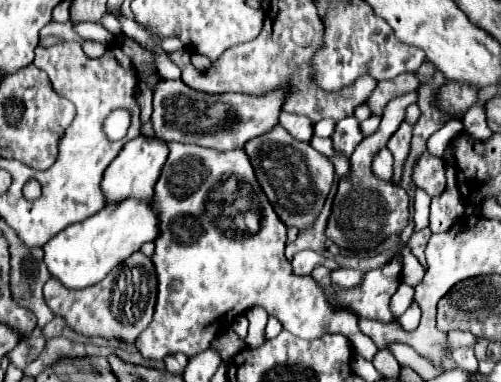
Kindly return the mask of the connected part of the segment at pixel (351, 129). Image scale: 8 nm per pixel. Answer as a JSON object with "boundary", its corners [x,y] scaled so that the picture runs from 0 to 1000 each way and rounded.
{"boundary":[[[695,304],[679,314],[671,330],[667,351],[661,359],[667,390],[685,403],[685,411],[699,411],[721,369],[721,343],[717,322],[707,304]]]}

